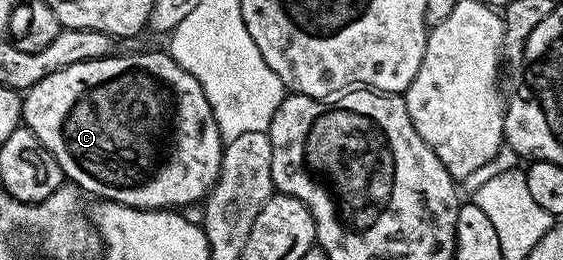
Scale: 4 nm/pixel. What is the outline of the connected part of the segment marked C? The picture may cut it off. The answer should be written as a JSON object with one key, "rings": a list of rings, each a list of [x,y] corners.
{"rings":[[[166,50],[147,51],[144,55],[118,55],[112,53],[106,59],[94,59],[77,65],[69,65],[65,69],[57,69],[57,73],[49,73],[49,77],[41,77],[37,85],[33,85],[23,95],[23,118],[22,122],[35,134],[37,141],[49,149],[49,153],[57,162],[64,176],[80,192],[88,191],[91,195],[99,195],[100,200],[108,199],[121,205],[140,207],[150,211],[162,211],[164,209],[187,209],[190,203],[206,200],[211,188],[219,177],[222,167],[222,155],[225,141],[219,136],[217,121],[213,117],[213,109],[201,89],[201,85],[177,61],[171,58]]]}

